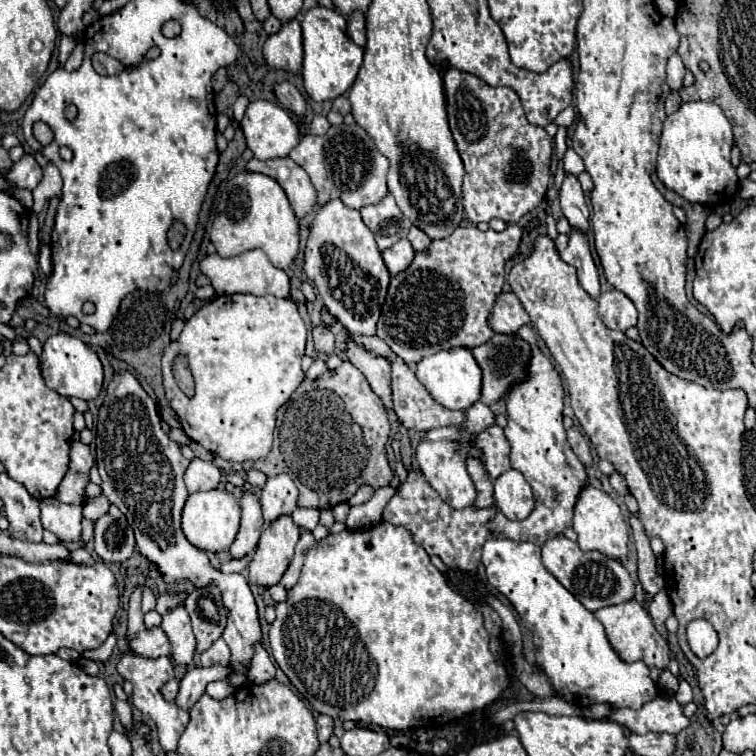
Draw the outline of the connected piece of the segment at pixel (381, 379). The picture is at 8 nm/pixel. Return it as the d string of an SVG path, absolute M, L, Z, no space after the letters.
M346 339L346 357L352 361L368 379L372 391L382 399L386 407L392 407L392 391L390 391L390 365L382 357L374 357L366 353L358 343Z

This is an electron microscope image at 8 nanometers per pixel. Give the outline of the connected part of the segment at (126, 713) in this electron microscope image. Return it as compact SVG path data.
M116 701L114 709L116 709L126 733L130 733L130 729L132 729L132 707L130 707L130 703L128 701Z

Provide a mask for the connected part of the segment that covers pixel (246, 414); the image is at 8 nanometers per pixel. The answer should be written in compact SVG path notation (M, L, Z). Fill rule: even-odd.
M234 293L234 295L218 295L214 297L212 301L208 301L204 307L200 307L184 325L180 337L176 341L170 341L170 345L164 349L162 353L162 383L164 383L164 389L166 389L166 399L170 401L170 407L176 411L178 419L180 419L180 425L182 429L186 431L186 435L200 443L206 451L214 453L214 455L220 455L222 459L226 461L234 461L234 463L244 463L244 461L258 461L258 459L264 459L268 457L270 449L272 449L272 437L274 437L274 425L276 425L276 411L290 399L290 395L296 391L296 387L304 381L304 371L300 367L300 359L304 355L304 343L306 343L306 325L296 309L296 303L292 299L276 299L272 295L262 295L262 297L256 297L256 295L240 295L240 293ZM178 355L184 355L188 359L188 369L192 371L192 377L194 377L194 383L196 383L196 395L192 399L188 399L180 387L176 385L176 379L172 377L172 363Z

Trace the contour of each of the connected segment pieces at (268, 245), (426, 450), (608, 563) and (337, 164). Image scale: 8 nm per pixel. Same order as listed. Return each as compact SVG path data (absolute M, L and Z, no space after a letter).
M242 171L224 185L212 221L210 241L222 257L234 257L248 249L262 249L272 265L288 269L298 253L298 219L278 181L262 173Z
M476 401L464 413L466 413L464 425L450 425L450 427L444 427L444 429L430 429L422 435L422 439L416 447L416 461L420 465L422 475L436 489L436 493L454 509L470 507L474 503L476 495L478 495L476 485L474 485L470 473L466 471L466 459L468 457L480 459L480 449L476 449L474 437L476 437L476 433L480 433L480 429L488 429L488 425L496 423L496 415L482 401Z
M564 535L550 539L542 547L542 563L588 611L626 603L634 597L634 583L618 559L606 557L600 551L582 551L578 543L566 539Z
M338 125L330 127L326 135L306 135L300 145L292 149L290 157L306 169L312 185L318 191L318 203L324 205L332 199L342 199L344 205L352 209L362 209L364 205L374 205L382 201L388 193L386 173L390 161L376 149L370 135L360 125Z

